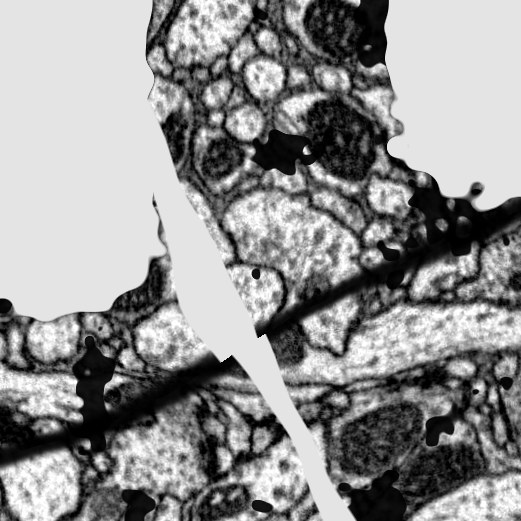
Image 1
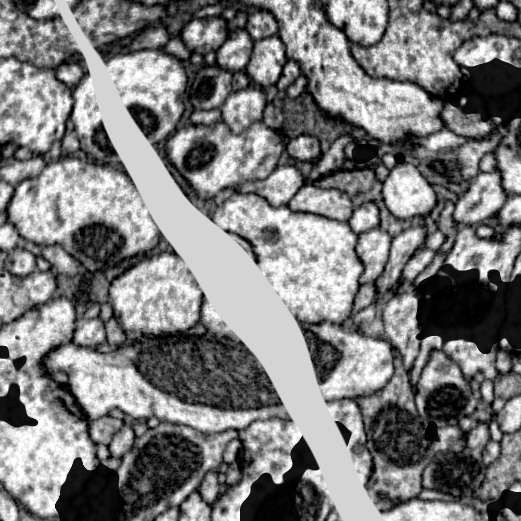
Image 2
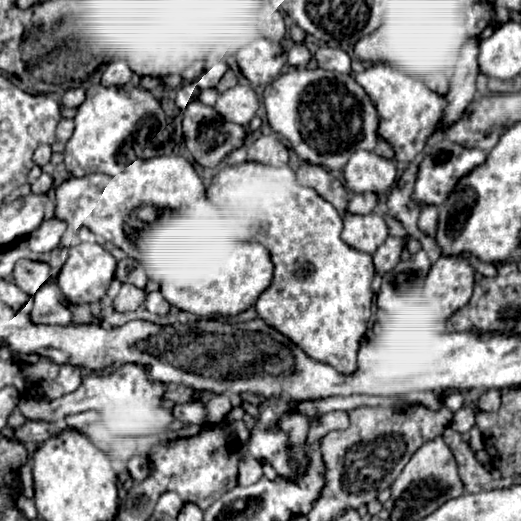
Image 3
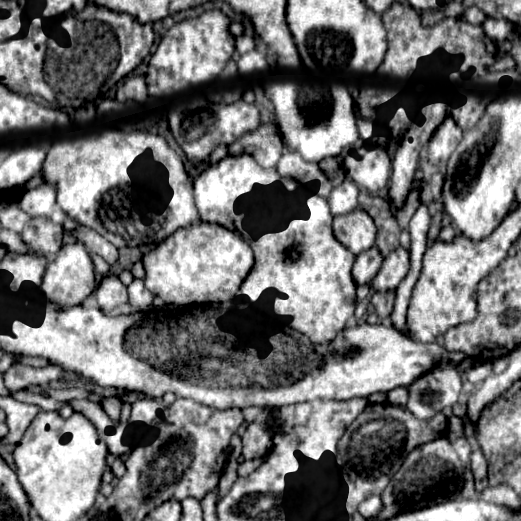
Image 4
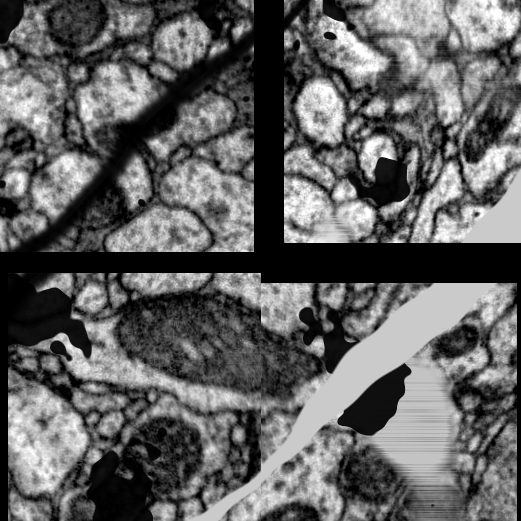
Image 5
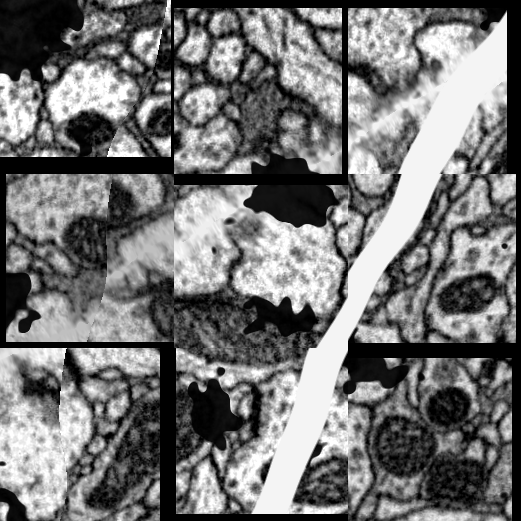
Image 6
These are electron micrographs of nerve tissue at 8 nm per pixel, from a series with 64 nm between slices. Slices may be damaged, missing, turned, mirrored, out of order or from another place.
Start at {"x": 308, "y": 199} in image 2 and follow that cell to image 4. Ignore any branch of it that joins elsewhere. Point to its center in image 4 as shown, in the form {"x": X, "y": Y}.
{"x": 292, "y": 165}

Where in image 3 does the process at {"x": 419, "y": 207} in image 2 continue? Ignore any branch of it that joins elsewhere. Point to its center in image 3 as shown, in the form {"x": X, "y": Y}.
{"x": 365, "y": 172}

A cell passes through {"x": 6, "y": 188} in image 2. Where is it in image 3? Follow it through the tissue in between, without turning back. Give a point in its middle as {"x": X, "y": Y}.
{"x": 15, "y": 221}

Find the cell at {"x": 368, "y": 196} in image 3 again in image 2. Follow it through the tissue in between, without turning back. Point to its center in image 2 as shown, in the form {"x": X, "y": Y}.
{"x": 366, "y": 218}

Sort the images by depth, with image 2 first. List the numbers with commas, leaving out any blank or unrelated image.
2, 6, 5, 4, 1, 3

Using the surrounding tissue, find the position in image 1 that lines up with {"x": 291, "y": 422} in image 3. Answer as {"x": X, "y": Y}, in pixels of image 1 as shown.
{"x": 263, "y": 414}

